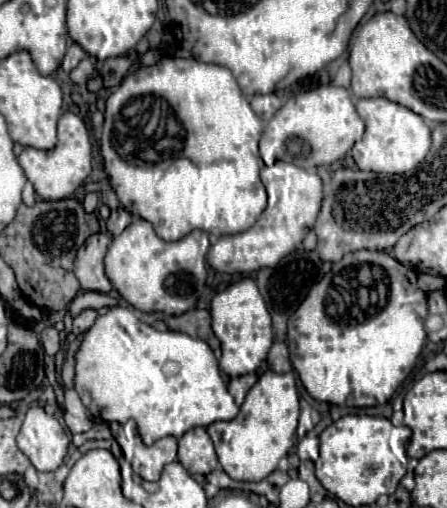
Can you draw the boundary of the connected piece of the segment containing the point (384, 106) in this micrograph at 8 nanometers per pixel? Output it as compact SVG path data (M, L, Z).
M384 97L360 99L356 103L356 111L366 123L366 133L362 141L352 147L352 157L362 171L396 175L412 171L418 163L424 161L430 151L430 127L420 115Z

